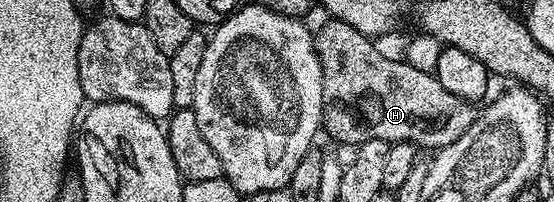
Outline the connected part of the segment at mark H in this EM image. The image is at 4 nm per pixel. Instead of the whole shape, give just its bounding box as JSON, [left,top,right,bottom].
[314,20,476,152]

